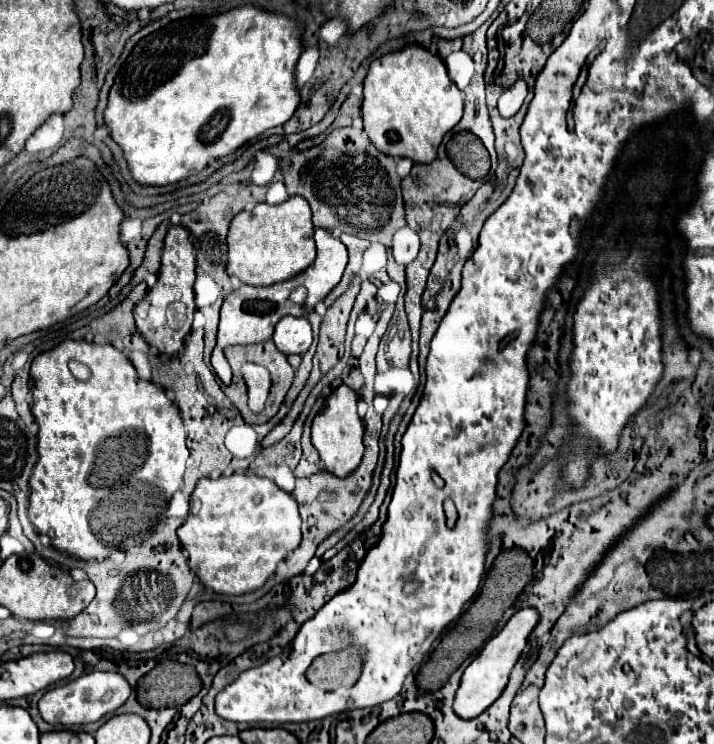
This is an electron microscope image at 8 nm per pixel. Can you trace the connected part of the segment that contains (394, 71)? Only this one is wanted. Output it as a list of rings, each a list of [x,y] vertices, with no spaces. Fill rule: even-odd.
[[[409,45],[371,61],[365,77],[363,123],[371,143],[381,153],[431,163],[445,133],[461,121],[461,115],[463,93],[451,81],[439,55],[421,45]]]

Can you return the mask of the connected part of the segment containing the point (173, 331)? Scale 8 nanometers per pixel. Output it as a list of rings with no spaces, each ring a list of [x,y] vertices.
[[[173,225],[165,237],[165,249],[161,257],[157,285],[149,289],[147,295],[135,307],[135,323],[139,333],[161,355],[173,357],[183,347],[185,335],[191,331],[191,321],[195,313],[193,283],[195,283],[195,255],[193,255],[193,243],[189,241],[189,231],[181,225]]]

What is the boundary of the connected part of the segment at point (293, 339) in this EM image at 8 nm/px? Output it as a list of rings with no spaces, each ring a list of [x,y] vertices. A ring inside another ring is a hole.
[[[285,317],[273,333],[273,343],[285,355],[303,355],[311,347],[311,341],[311,323],[305,317]]]

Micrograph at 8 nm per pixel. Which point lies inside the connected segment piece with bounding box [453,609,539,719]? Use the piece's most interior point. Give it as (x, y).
(483, 681)

